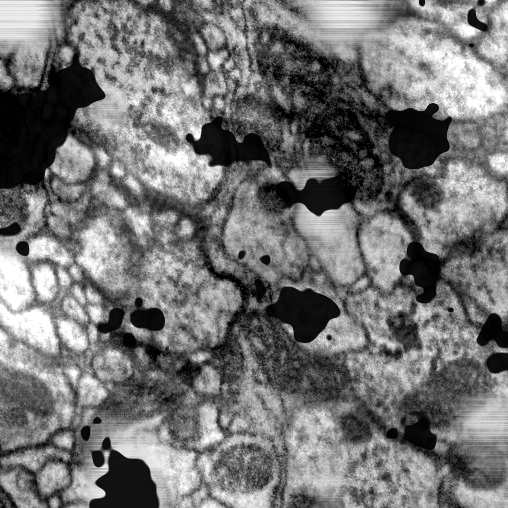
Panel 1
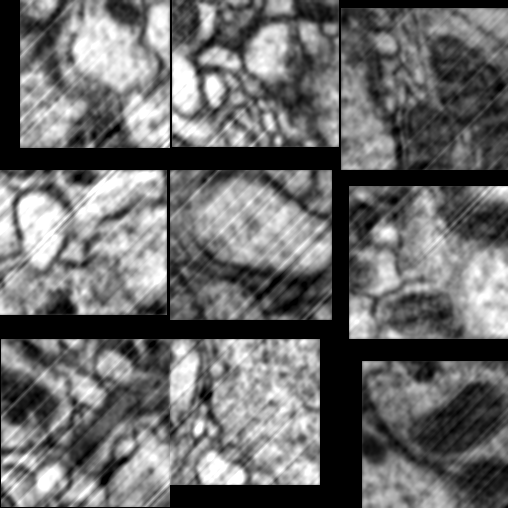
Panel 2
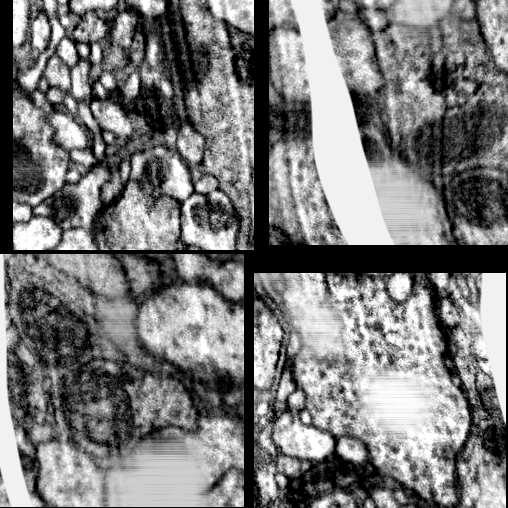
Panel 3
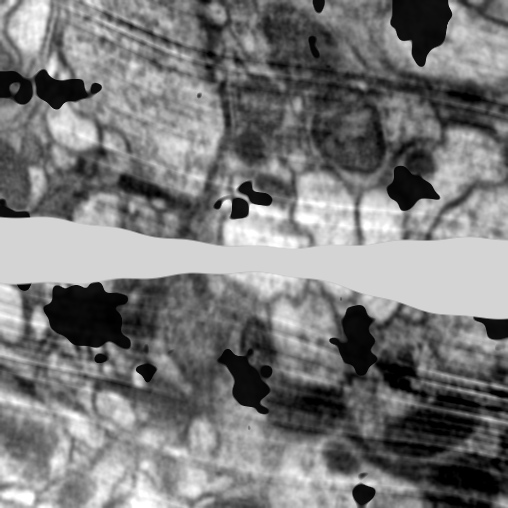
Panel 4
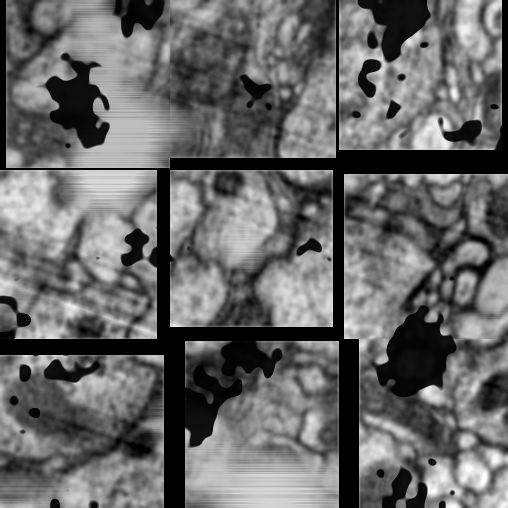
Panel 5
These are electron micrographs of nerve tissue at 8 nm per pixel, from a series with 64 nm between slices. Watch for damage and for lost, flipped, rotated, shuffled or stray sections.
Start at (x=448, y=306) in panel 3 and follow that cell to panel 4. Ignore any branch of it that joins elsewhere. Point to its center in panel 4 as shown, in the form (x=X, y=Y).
(x=214, y=12)

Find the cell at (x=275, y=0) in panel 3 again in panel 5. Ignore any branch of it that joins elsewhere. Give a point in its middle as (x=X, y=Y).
(x=240, y=215)

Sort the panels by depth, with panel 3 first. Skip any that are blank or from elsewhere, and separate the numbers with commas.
3, 4, 2, 1, 5

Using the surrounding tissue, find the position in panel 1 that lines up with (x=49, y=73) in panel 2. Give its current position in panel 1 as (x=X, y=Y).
(x=199, y=264)

